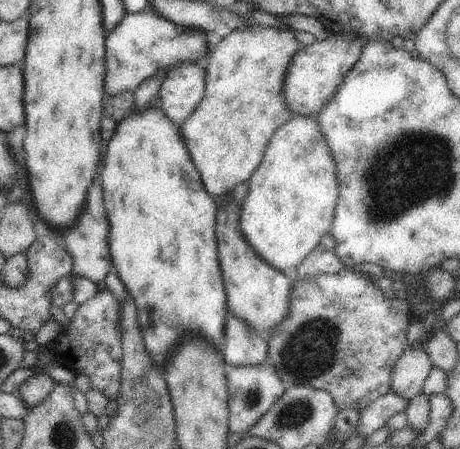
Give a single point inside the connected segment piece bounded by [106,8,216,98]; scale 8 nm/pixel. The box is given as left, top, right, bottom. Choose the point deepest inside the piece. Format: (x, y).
(135, 50)

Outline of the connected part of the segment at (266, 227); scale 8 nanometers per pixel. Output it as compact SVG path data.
M294 115L270 139L258 168L250 175L249 193L241 204L239 223L246 240L254 250L275 269L283 273L295 272L297 266L320 245L330 227L338 202L338 177L331 148L326 142L316 117Z

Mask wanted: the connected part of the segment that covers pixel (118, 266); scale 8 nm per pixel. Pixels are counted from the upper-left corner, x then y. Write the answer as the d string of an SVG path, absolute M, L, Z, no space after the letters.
M158 104L150 105L141 109L136 109L128 113L122 122L118 124L110 144L106 146L106 160L102 166L102 188L104 188L104 206L108 212L108 220L110 220L110 254L112 254L112 262L114 271L119 276L121 282L125 286L125 290L130 290L132 298L136 300L136 308L138 308L138 324L141 328L143 339L152 354L152 358L156 362L162 362L164 354L168 352L170 346L174 346L178 342L178 338L182 336L184 330L198 330L206 340L220 344L224 340L224 316L226 316L226 294L224 294L224 286L222 286L222 274L220 274L220 264L218 264L218 246L216 246L216 211L217 204L213 196L205 189L203 180L200 180L198 170L194 168L194 162L188 154L188 149L183 139L182 131L165 115L165 112Z

